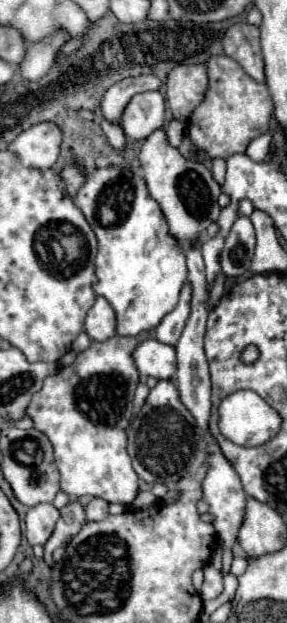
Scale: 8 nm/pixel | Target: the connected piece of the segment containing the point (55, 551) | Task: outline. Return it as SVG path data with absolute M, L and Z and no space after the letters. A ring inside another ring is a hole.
M71 498L59 512L61 516L57 520L57 526L45 544L45 562L49 566L53 566L61 558L65 544L69 544L69 540L81 530L85 522L85 508L77 502L77 498Z

